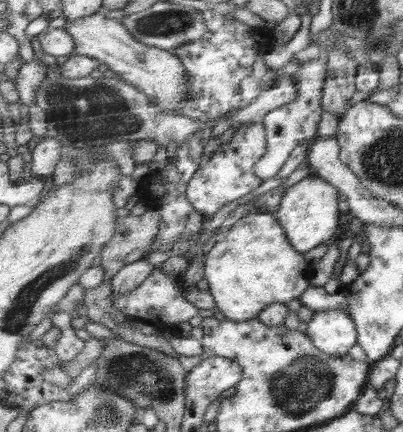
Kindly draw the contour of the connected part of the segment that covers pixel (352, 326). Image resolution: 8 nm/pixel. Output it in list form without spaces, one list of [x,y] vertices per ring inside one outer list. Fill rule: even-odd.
[[[340,308],[317,312],[308,325],[307,333],[317,348],[333,356],[349,354],[359,338],[355,317]]]

